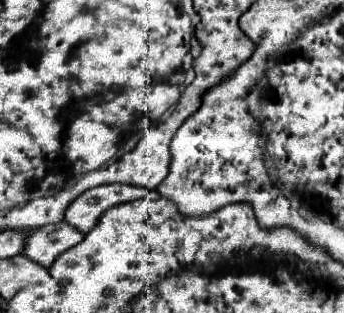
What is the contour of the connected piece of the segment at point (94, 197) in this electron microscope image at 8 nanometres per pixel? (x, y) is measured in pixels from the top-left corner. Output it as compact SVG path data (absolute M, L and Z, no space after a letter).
M99 185L79 195L65 211L65 221L77 227L81 233L89 233L101 215L121 203L129 203L147 197L149 189L135 185Z

